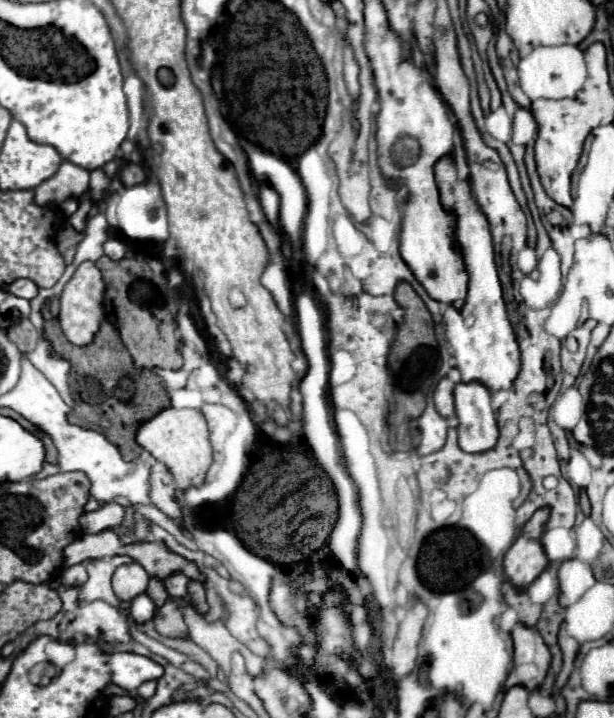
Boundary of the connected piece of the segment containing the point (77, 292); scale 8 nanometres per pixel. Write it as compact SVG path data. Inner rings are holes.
M81 263L73 279L63 289L60 297L59 317L57 317L65 337L73 345L91 343L93 335L99 331L99 325L103 321L103 293L105 293L105 285L101 279L101 271L95 267L95 263Z

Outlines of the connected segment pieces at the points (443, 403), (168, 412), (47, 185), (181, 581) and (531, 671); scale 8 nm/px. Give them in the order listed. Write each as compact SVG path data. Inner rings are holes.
M443 377L439 381L439 385L435 387L433 393L433 403L437 413L441 413L441 417L453 417L455 409L453 409L453 387L455 383L449 377Z
M167 407L163 411L159 411L155 417L145 421L137 429L137 443L145 451L149 451L157 461L165 463L171 469L179 489L199 487L211 465L211 445L209 445L207 421L205 421L203 413L197 409Z
M63 161L57 173L33 189L33 201L39 207L53 207L73 197L79 199L89 189L89 173L69 161Z
M173 573L165 580L165 588L171 597L183 597L189 601L189 593L187 593L187 577L183 573Z
M521 623L515 625L511 631L513 637L513 671L507 677L505 687L511 689L513 685L525 685L525 689L533 691L539 687L547 675L551 653L545 641L541 639L539 631L533 627L525 627Z

